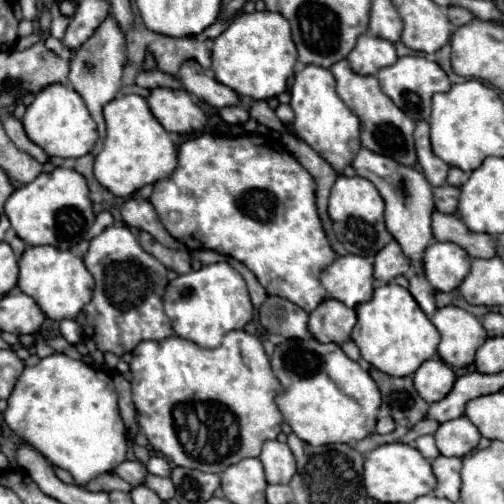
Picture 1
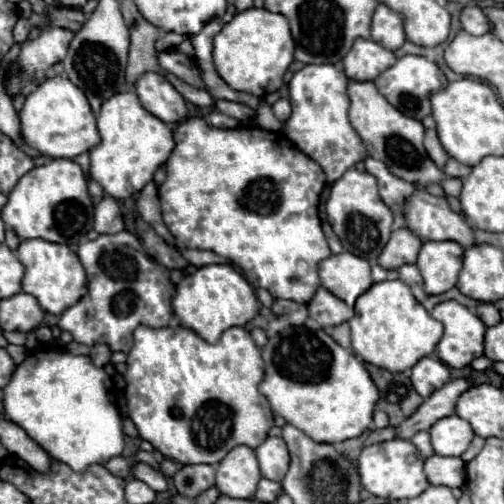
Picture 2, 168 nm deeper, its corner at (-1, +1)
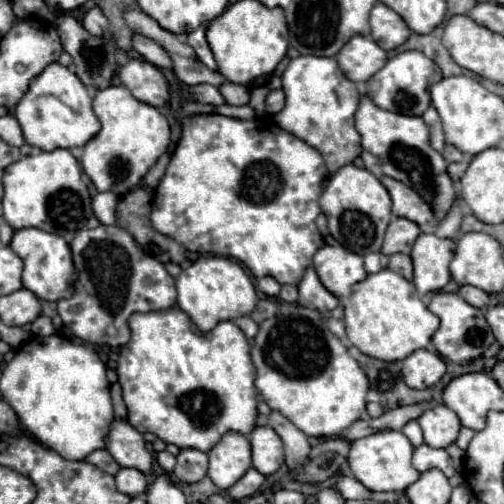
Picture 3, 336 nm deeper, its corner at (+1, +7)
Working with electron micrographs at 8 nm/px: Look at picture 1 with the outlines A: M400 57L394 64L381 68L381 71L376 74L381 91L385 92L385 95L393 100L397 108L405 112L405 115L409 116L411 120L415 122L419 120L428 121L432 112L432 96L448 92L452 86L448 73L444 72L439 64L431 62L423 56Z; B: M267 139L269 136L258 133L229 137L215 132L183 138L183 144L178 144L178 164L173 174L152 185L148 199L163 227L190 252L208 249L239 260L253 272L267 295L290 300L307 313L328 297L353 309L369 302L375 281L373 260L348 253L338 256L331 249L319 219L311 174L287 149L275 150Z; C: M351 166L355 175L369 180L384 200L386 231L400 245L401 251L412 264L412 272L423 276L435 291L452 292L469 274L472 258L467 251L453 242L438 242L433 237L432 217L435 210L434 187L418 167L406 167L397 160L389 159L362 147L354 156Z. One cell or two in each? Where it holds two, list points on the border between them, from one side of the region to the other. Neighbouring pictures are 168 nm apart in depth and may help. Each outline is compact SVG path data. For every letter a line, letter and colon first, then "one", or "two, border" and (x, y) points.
A: one
B: two, border (338, 257), (319, 275), (320, 284), (328, 296)
C: two, border (434, 239), (424, 250), (422, 257), (424, 274)

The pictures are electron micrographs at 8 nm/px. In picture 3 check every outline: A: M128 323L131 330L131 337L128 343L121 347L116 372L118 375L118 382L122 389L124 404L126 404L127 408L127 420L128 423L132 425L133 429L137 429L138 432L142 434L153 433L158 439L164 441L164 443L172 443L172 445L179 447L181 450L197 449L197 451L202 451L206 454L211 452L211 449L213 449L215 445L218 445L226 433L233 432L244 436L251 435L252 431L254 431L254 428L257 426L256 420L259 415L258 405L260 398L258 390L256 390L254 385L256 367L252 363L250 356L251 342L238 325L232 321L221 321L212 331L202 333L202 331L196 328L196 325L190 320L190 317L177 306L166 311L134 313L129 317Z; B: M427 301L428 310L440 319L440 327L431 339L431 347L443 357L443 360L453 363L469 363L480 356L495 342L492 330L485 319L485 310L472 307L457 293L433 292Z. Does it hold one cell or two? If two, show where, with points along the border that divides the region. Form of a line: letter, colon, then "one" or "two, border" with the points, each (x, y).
A: one
B: one

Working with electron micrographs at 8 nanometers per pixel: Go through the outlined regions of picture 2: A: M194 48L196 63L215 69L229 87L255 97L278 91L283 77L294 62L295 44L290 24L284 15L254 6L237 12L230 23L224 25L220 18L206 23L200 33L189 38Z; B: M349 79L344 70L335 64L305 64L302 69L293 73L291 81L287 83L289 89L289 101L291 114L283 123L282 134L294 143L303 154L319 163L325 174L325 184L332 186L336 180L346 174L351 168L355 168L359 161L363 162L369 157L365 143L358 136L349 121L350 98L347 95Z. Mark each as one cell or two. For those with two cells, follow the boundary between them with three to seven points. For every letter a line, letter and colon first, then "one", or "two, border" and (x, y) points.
A: two, border (224, 25), (212, 40), (212, 67)
B: one

